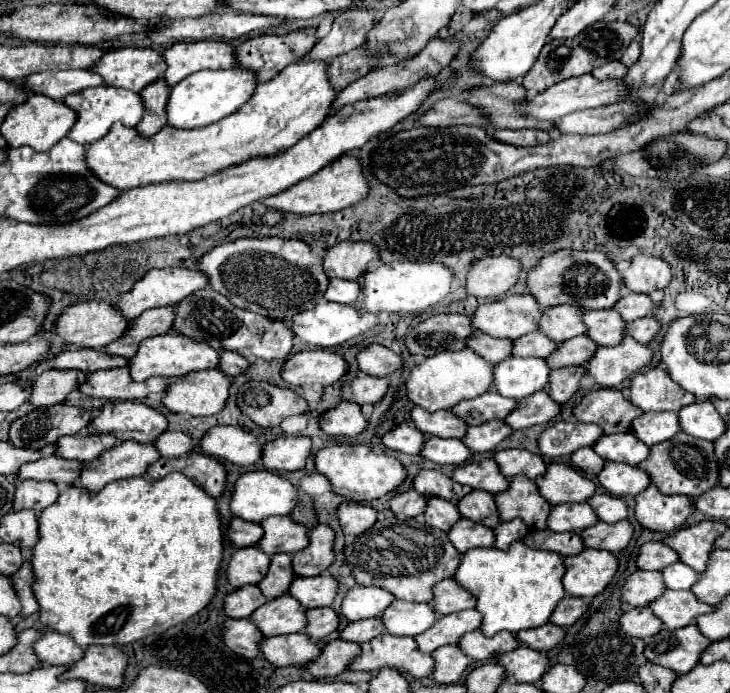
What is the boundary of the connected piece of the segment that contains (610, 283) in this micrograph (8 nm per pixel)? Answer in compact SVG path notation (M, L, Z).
M560 250L552 256L544 256L540 264L528 274L528 288L544 308L572 302L582 306L584 310L600 310L612 308L622 298L624 282L614 262L604 252Z

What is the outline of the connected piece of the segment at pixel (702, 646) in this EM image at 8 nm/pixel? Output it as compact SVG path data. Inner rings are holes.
M696 624L680 630L662 630L652 644L646 646L646 658L652 664L674 670L676 674L690 672L698 662L700 654L712 644Z

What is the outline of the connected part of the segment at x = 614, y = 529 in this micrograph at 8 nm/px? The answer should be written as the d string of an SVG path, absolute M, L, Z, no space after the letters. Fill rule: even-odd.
M620 520L616 524L606 524L598 522L582 532L584 544L588 548L598 548L598 550L610 550L610 552L620 552L628 546L632 540L634 526L628 520Z

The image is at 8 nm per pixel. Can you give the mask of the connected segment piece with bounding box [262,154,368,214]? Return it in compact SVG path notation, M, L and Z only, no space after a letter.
M344 154L344 158L338 158L336 162L332 162L332 166L324 166L320 174L312 174L312 178L304 178L304 182L298 182L296 186L292 186L292 190L282 190L280 194L266 198L262 204L282 212L320 214L320 212L334 212L358 204L366 194L368 194L368 182L360 172L360 160L354 154Z

